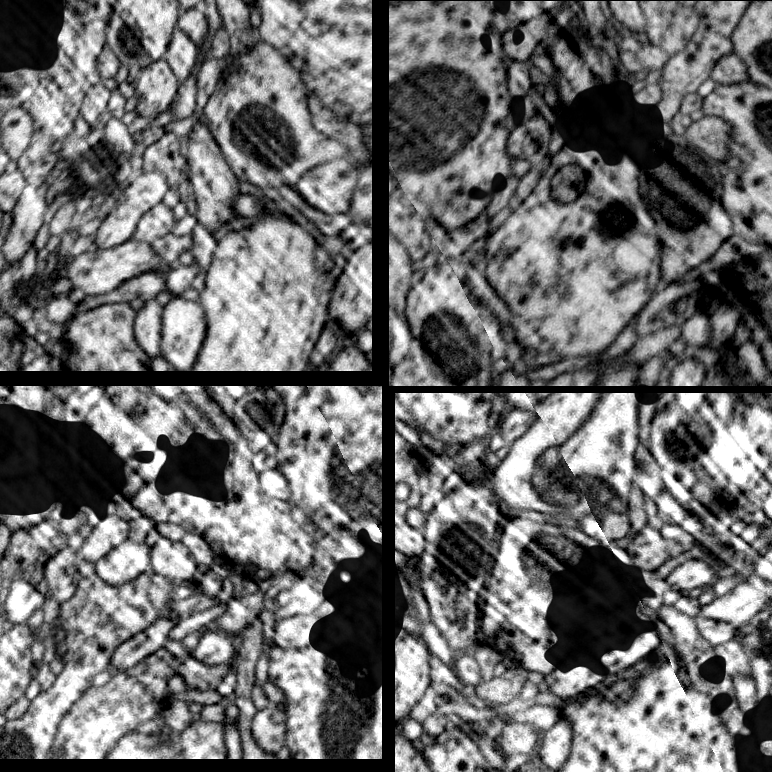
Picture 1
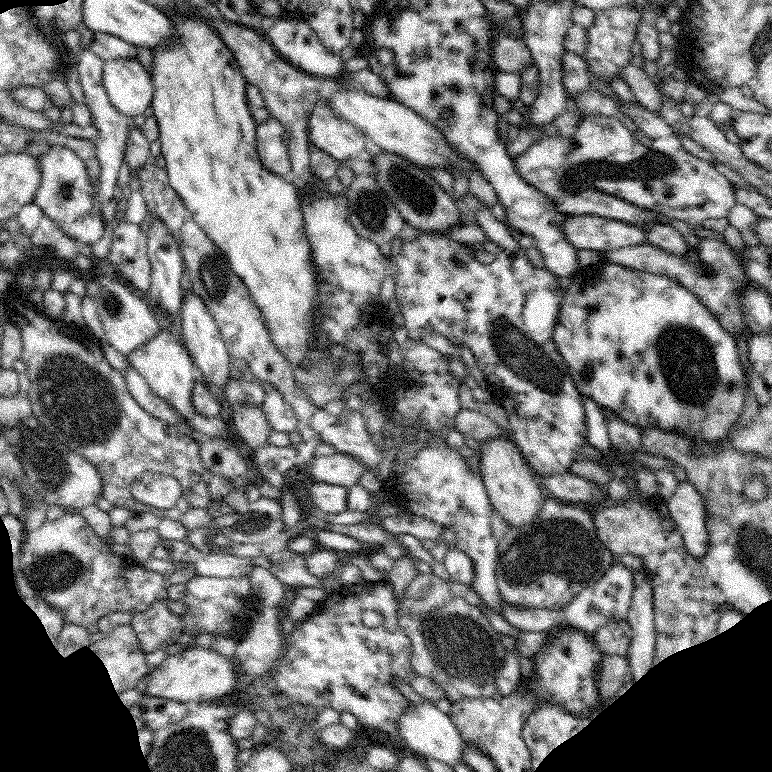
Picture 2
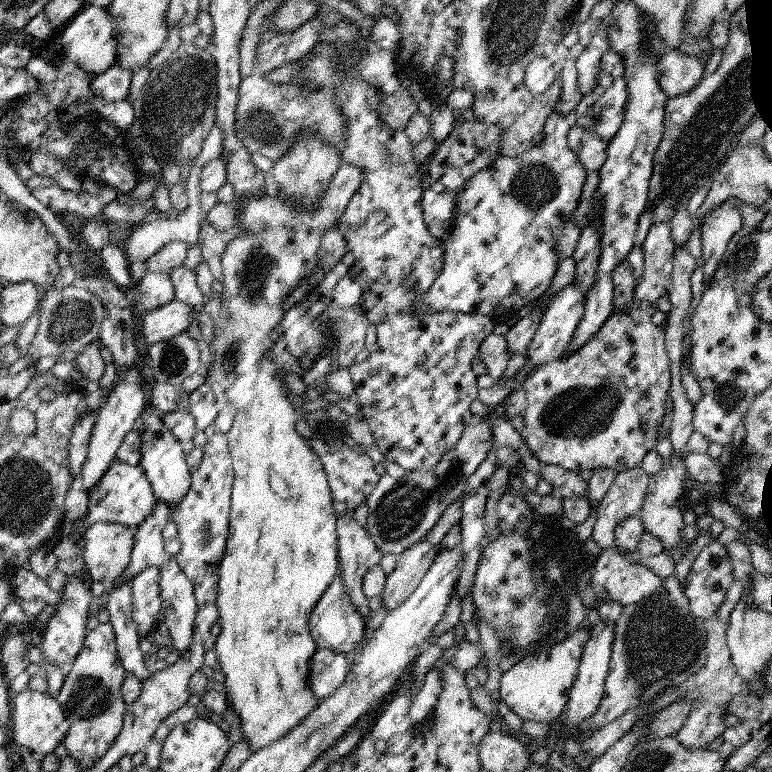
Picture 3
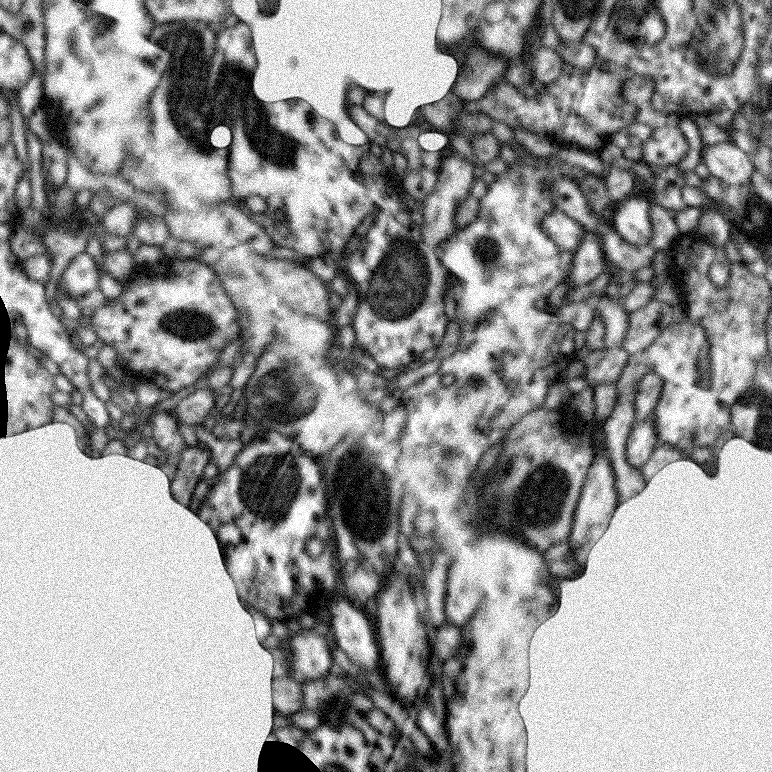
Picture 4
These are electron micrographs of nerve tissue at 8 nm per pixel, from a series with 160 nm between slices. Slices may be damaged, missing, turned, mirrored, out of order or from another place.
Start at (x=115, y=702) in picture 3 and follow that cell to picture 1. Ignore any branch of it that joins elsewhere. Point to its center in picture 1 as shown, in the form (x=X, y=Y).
(x=146, y=191)

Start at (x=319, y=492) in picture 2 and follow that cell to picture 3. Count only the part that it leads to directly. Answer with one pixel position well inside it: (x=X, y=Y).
(x=156, y=290)

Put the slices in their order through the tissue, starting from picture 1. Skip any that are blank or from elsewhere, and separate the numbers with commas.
1, 4, 2, 3

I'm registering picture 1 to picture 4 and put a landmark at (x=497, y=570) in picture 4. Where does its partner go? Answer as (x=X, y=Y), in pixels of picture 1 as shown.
(x=284, y=184)

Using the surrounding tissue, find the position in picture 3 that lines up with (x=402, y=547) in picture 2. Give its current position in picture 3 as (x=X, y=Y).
(x=176, y=214)

